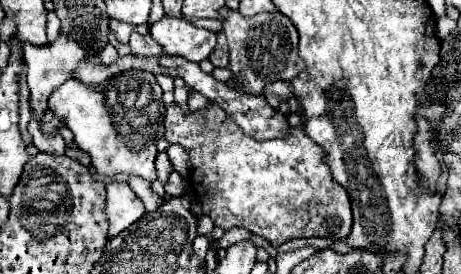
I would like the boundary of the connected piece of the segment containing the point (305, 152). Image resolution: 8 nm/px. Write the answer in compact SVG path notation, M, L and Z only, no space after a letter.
M177 104L167 106L165 116L165 140L171 144L181 144L191 156L191 186L197 190L203 212L215 222L215 226L223 230L231 230L241 226L251 234L263 236L271 242L271 246L281 246L295 236L321 236L343 240L351 234L353 214L351 202L347 198L347 190L337 184L331 176L331 168L323 160L323 150L315 144L301 128L293 128L285 138L273 140L255 140L223 112L217 104L209 104L199 112L191 112L185 116L179 112Z

